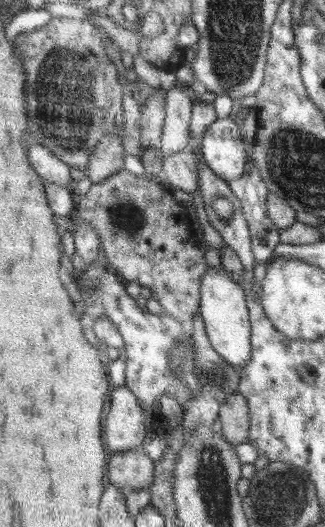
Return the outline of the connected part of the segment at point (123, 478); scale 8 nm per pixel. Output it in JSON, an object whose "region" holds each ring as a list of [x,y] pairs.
{"region":[[[142,446],[113,452],[109,461],[109,483],[120,487],[126,492],[150,487],[155,480],[155,461],[144,451]]]}

